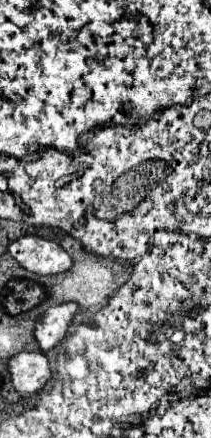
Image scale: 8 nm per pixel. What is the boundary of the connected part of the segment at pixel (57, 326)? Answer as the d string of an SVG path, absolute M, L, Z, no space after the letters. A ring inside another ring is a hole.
M61 303L61 305L49 307L41 315L41 321L35 323L35 331L33 331L33 337L39 343L41 351L53 349L67 335L67 327L75 311L77 311L75 303Z

